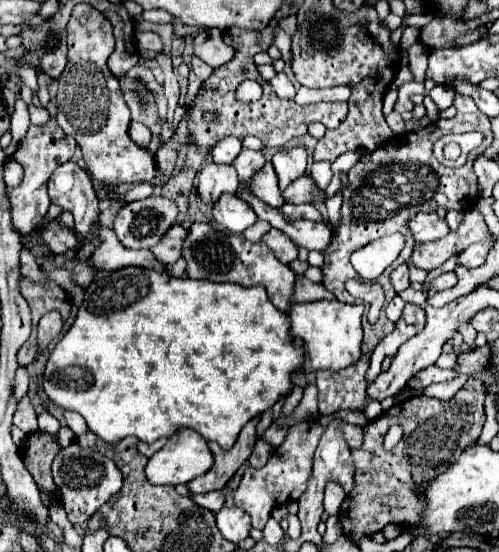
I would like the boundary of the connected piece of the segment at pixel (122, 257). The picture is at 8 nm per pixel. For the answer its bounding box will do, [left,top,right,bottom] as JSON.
[91,226,165,272]

